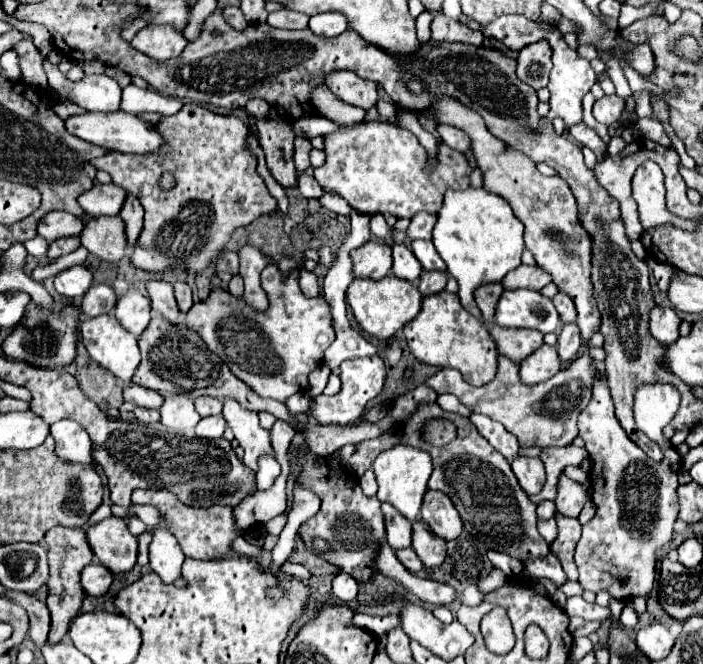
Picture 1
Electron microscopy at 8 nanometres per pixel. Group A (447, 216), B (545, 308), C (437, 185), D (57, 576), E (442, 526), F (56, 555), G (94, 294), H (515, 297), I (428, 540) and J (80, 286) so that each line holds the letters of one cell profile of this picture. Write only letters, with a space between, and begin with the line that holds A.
A
B H
C
D F
E
G
I
J

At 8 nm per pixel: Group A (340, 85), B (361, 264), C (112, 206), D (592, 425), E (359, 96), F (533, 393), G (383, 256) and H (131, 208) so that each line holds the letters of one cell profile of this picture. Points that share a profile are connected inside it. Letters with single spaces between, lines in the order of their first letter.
A E
B G
C
D
F
H

